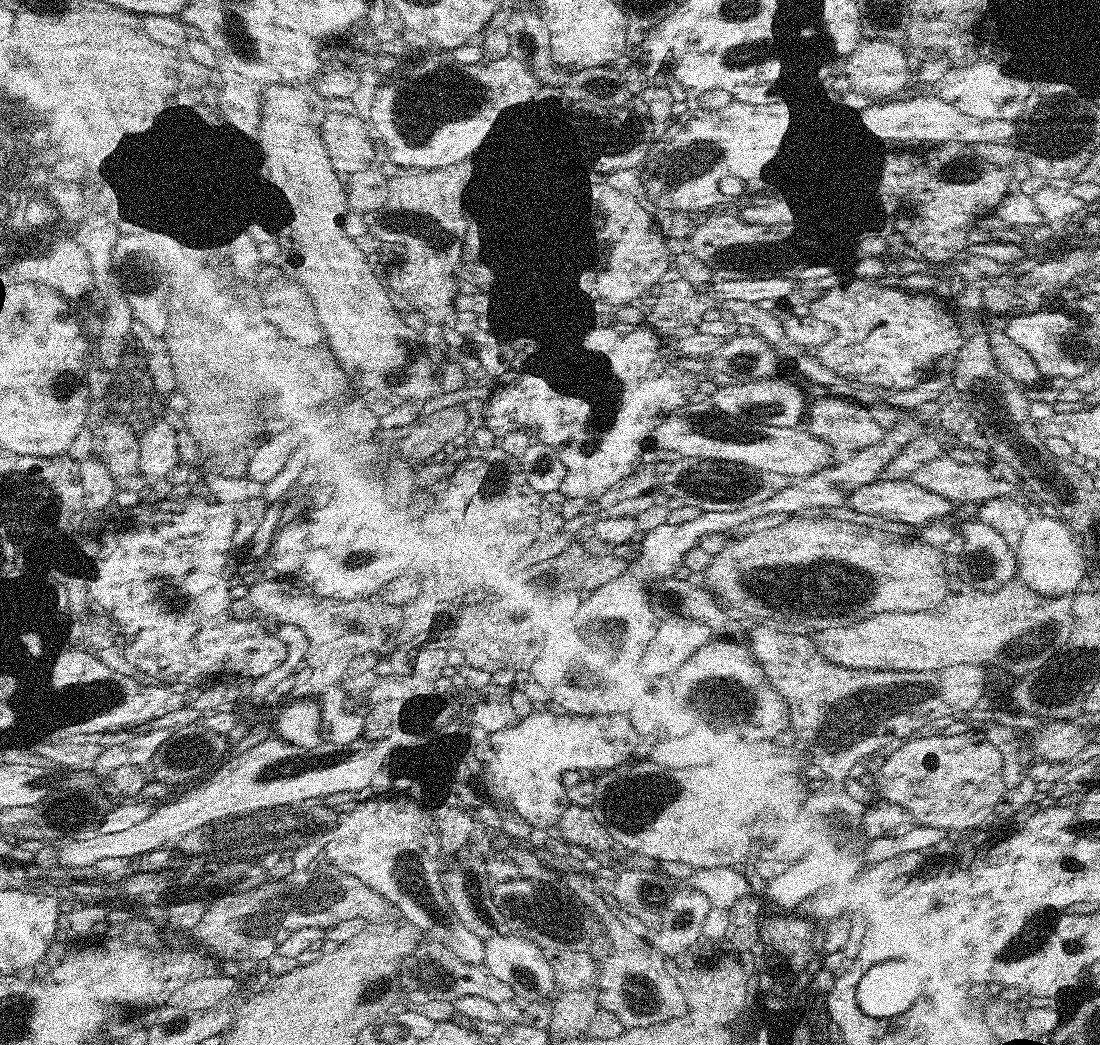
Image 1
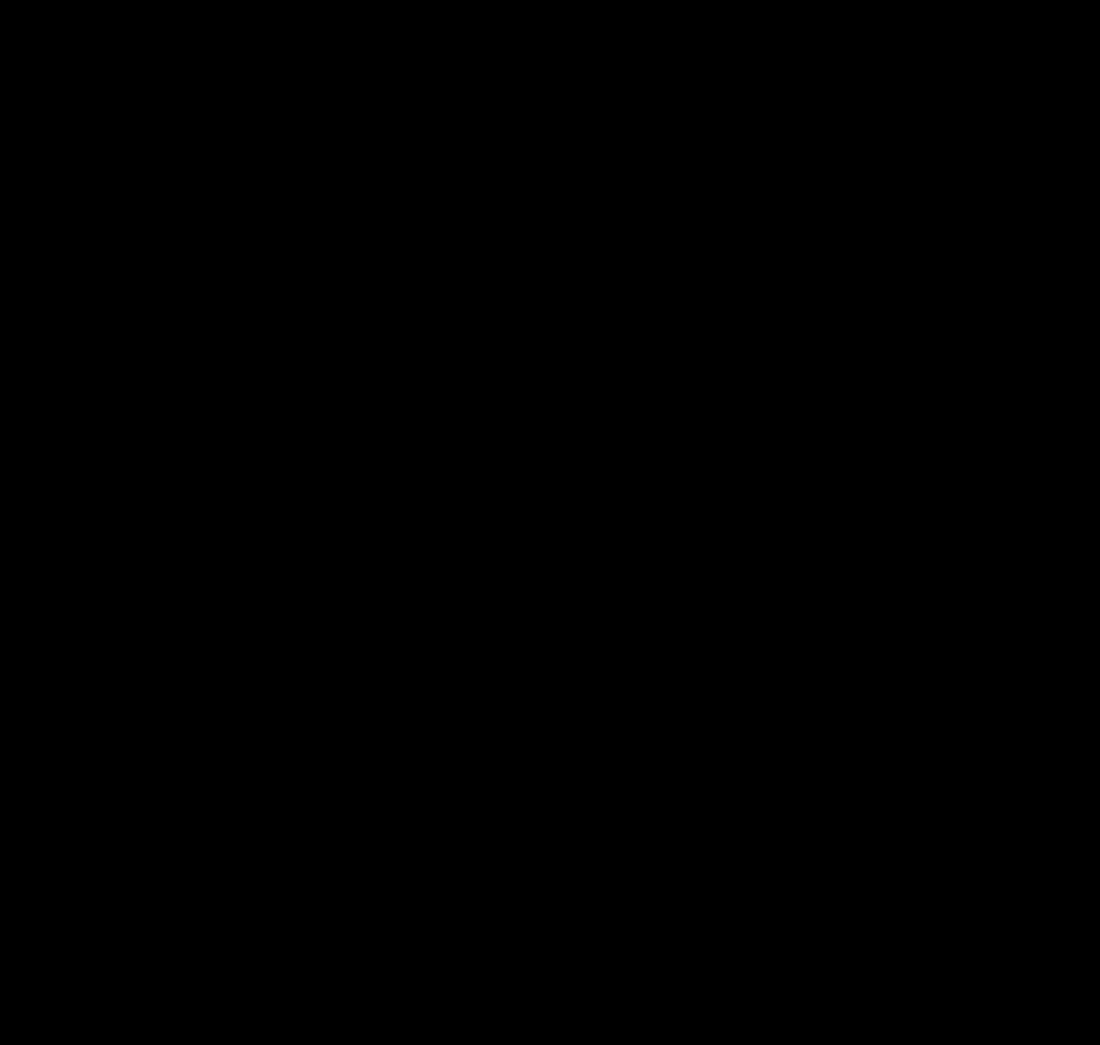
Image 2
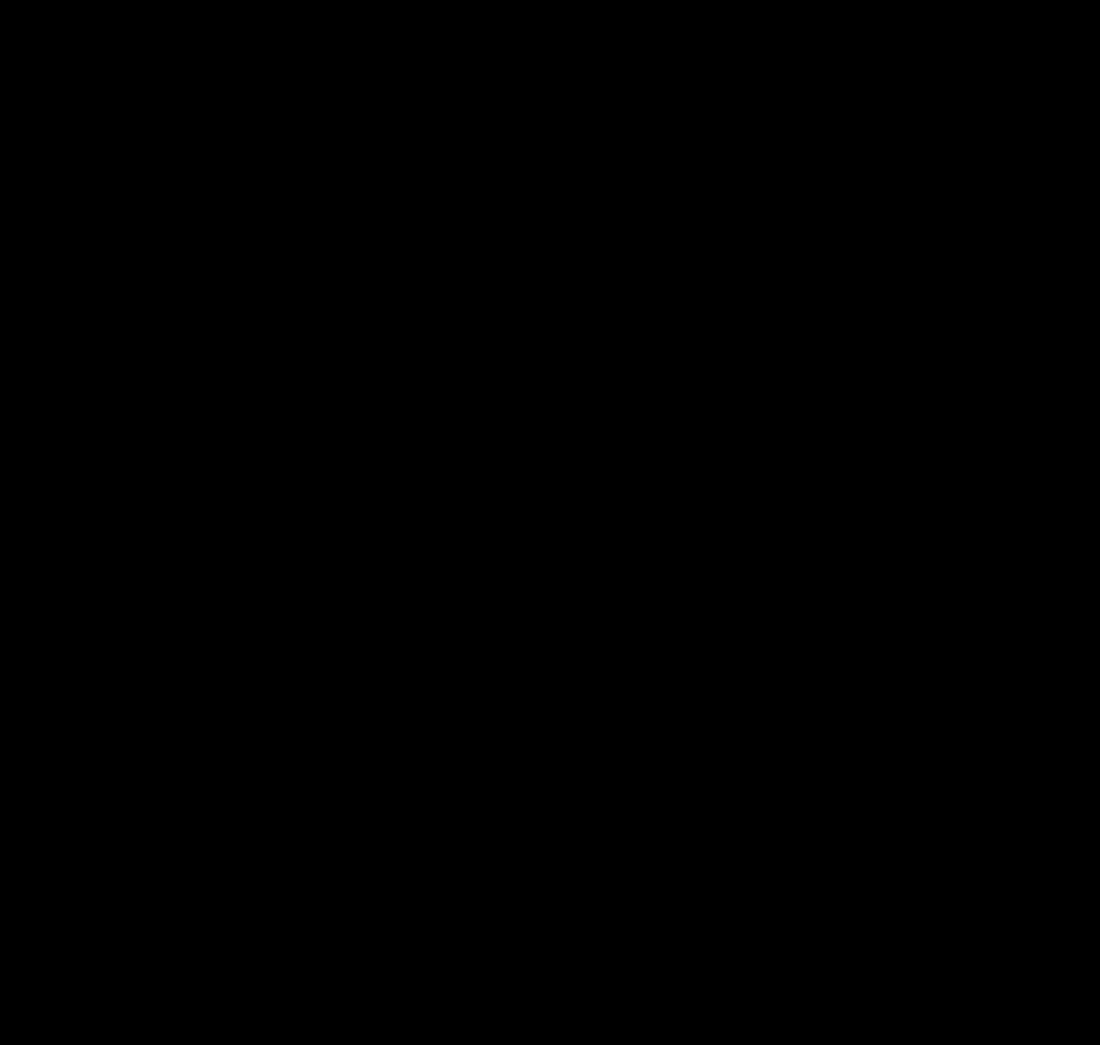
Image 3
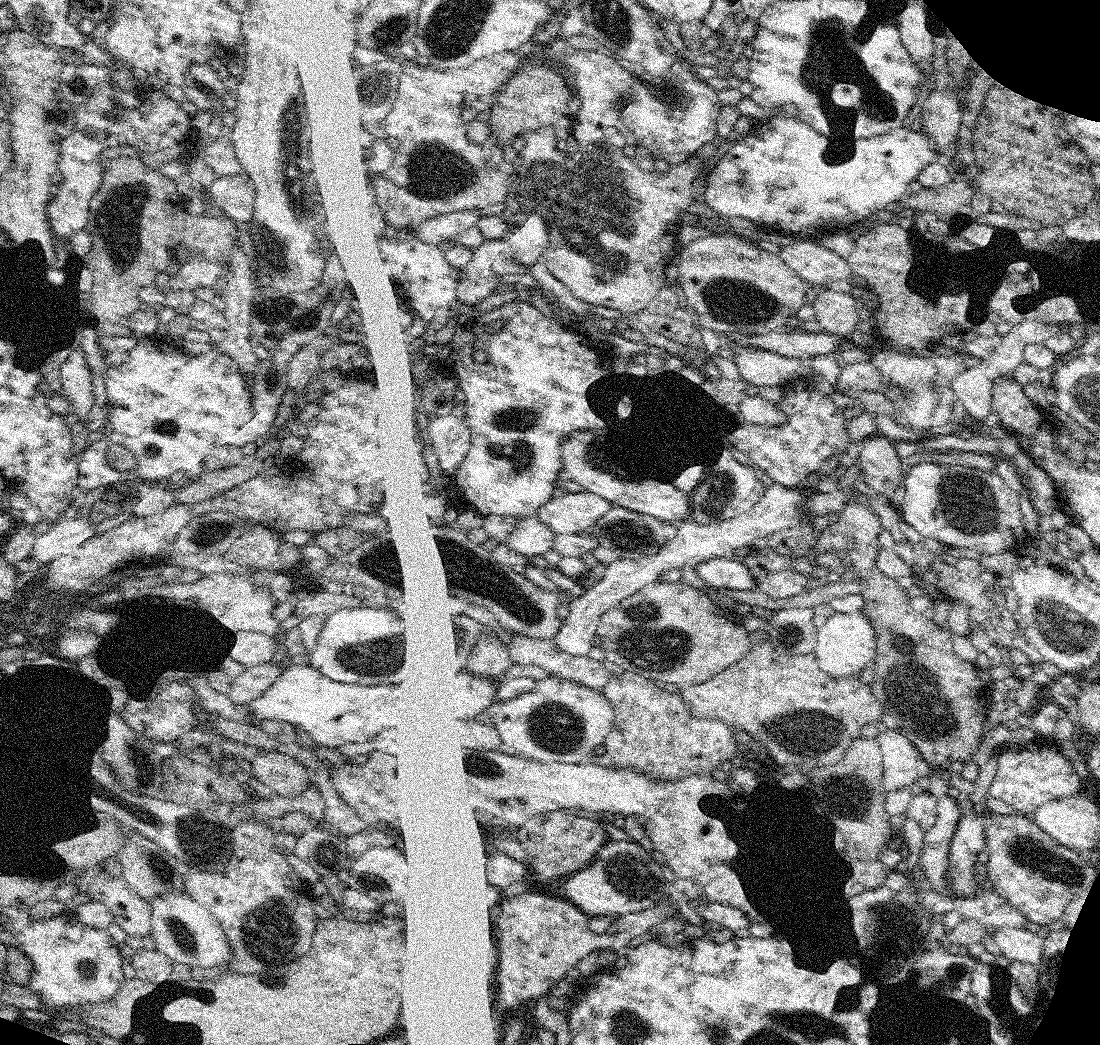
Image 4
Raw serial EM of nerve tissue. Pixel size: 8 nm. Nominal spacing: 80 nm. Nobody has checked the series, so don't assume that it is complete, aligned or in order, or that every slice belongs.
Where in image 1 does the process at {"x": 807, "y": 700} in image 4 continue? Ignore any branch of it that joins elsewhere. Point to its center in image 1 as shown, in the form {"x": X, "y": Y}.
{"x": 1012, "y": 627}

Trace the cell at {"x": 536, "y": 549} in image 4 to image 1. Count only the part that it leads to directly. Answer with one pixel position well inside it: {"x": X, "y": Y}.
{"x": 615, "y": 531}

